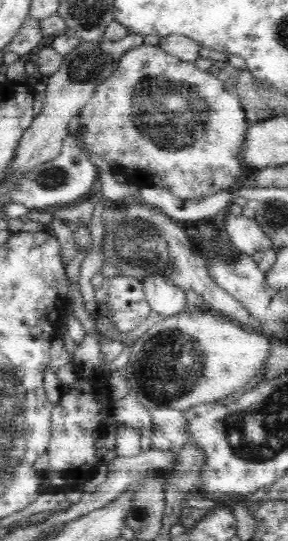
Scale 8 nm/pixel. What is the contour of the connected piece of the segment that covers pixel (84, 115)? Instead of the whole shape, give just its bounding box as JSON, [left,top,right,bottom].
[80,45,249,200]

